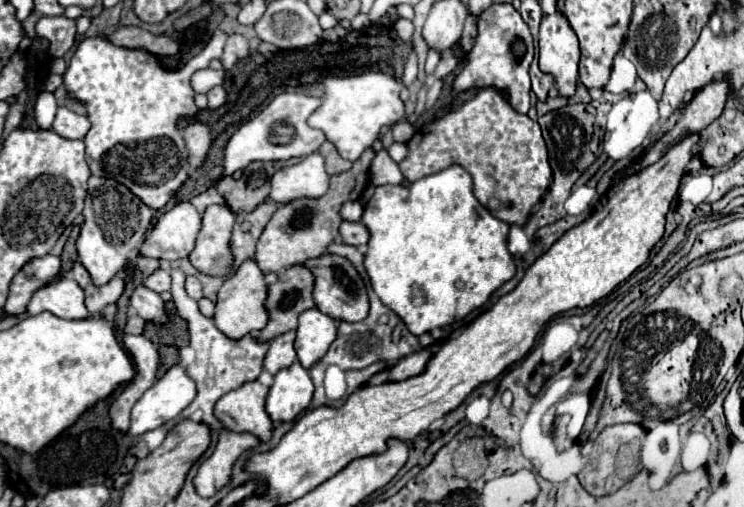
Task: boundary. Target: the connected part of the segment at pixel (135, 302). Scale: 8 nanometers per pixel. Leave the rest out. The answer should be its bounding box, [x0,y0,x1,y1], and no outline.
[129,283,167,323]

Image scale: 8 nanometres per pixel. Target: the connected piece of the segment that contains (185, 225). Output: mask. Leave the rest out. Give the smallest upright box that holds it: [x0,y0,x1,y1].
[139,203,201,259]

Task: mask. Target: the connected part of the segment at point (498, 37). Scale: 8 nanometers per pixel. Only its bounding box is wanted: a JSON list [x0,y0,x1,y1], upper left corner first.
[455,3,533,113]

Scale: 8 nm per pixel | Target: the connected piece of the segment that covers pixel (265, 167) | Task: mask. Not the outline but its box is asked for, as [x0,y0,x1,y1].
[217,163,281,213]

